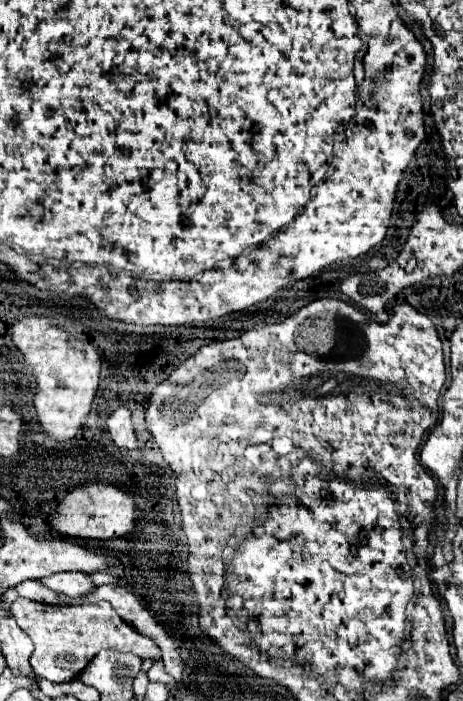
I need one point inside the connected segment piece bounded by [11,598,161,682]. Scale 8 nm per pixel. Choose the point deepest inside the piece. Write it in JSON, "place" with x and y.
{"place":[66,638]}

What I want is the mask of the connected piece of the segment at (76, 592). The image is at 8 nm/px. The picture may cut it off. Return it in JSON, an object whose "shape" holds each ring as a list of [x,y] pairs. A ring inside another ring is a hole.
{"shape":[[[59,572],[53,576],[41,578],[39,582],[45,584],[49,590],[55,590],[67,596],[83,596],[91,592],[91,588],[95,588],[85,572]]]}

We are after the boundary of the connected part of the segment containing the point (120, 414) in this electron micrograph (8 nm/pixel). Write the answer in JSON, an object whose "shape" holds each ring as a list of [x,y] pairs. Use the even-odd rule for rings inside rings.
{"shape":[[[119,406],[105,424],[113,444],[117,448],[125,448],[125,450],[135,450],[137,448],[137,436],[133,432],[133,424],[131,424],[131,412],[127,406]]]}

